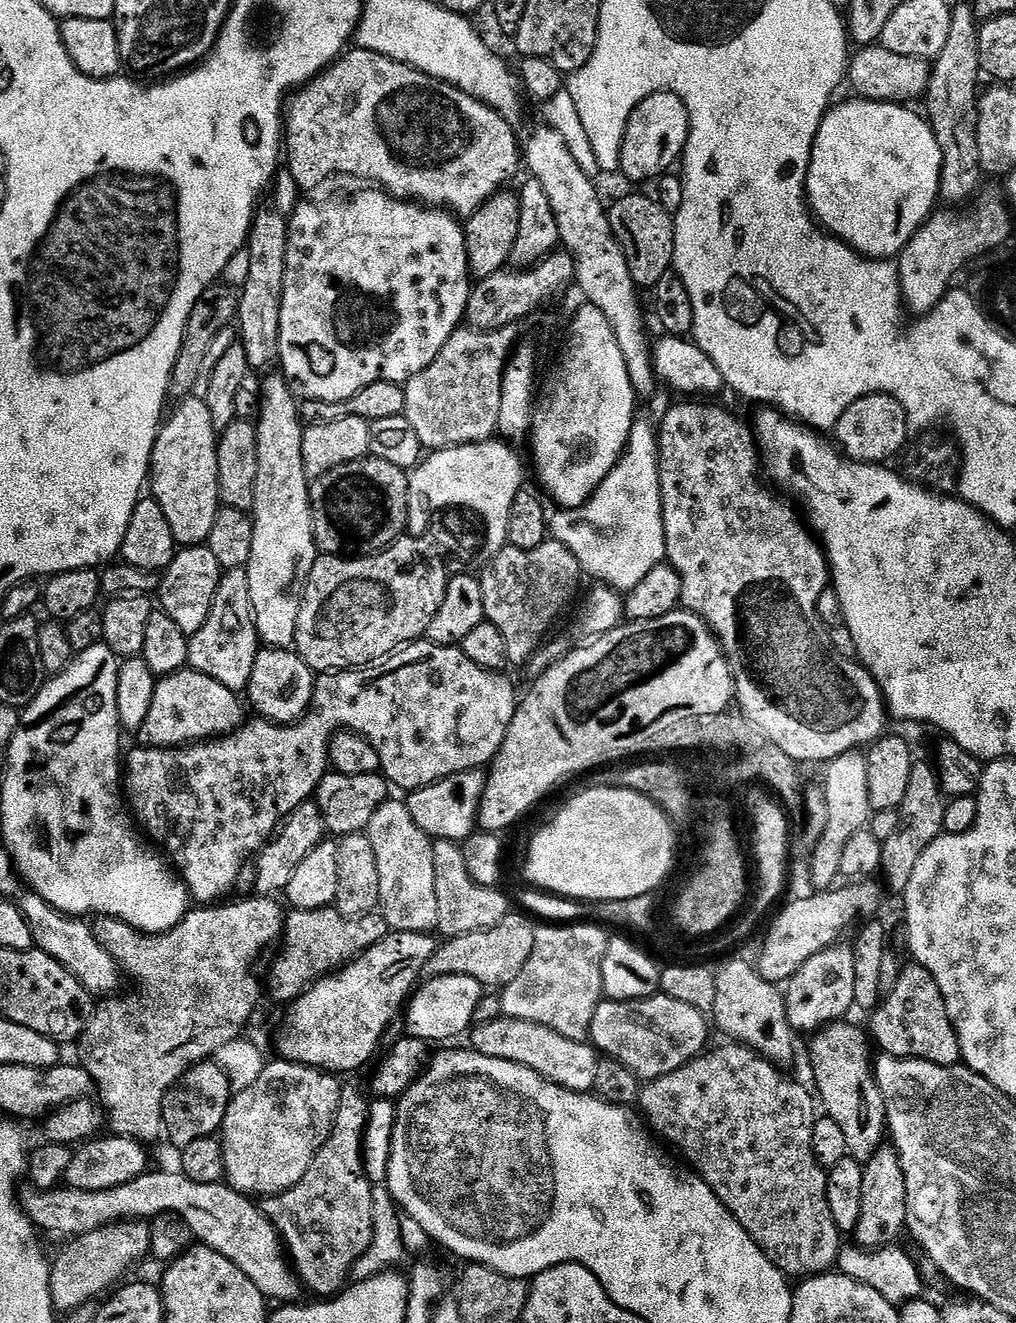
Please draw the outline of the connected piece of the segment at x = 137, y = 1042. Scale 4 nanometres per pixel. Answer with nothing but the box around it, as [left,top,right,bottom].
[78,895,286,1146]

